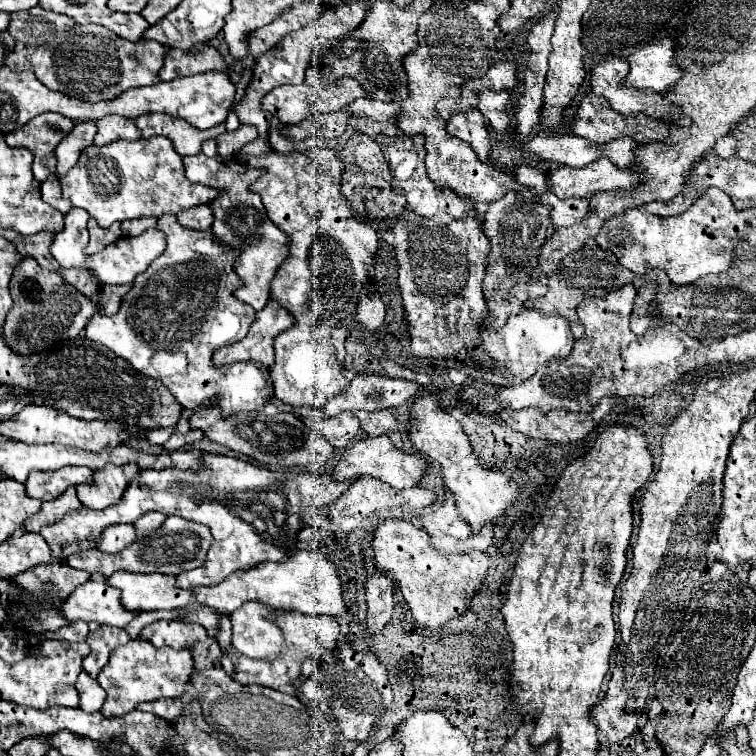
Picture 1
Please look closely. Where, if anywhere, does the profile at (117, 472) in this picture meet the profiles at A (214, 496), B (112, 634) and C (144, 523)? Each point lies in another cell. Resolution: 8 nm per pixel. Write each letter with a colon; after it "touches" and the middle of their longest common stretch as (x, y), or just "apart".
A: touches (115, 501)
B: apart
C: apart

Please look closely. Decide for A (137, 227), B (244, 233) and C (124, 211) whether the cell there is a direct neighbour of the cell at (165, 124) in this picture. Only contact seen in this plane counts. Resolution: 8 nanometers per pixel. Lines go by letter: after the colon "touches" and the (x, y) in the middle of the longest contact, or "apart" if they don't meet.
A: apart
B: touches (191, 155)
C: touches (168, 139)

